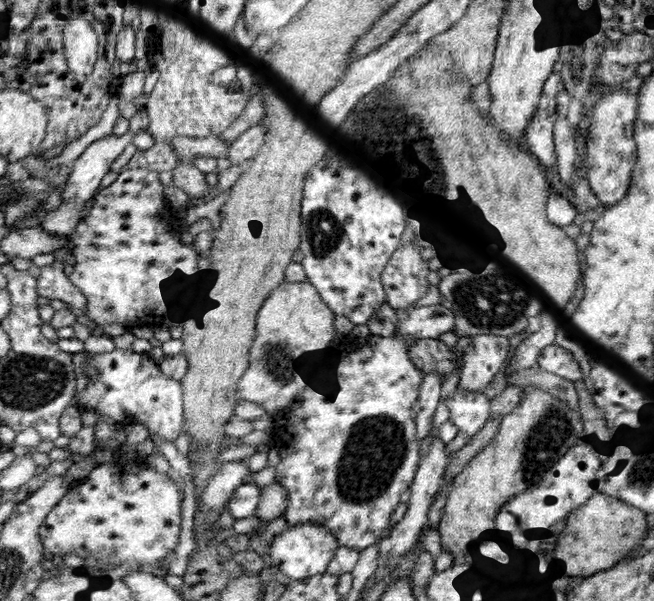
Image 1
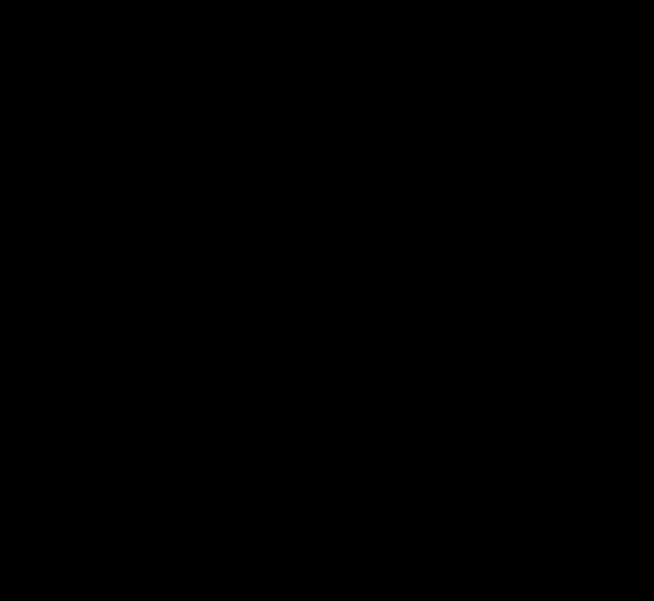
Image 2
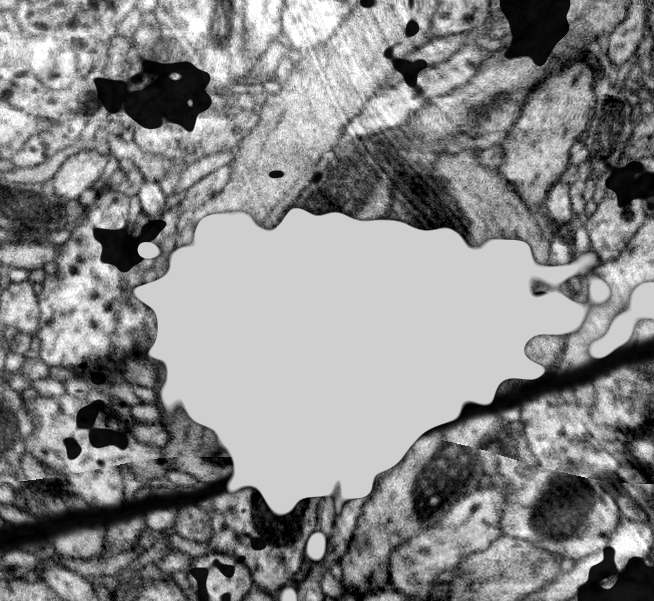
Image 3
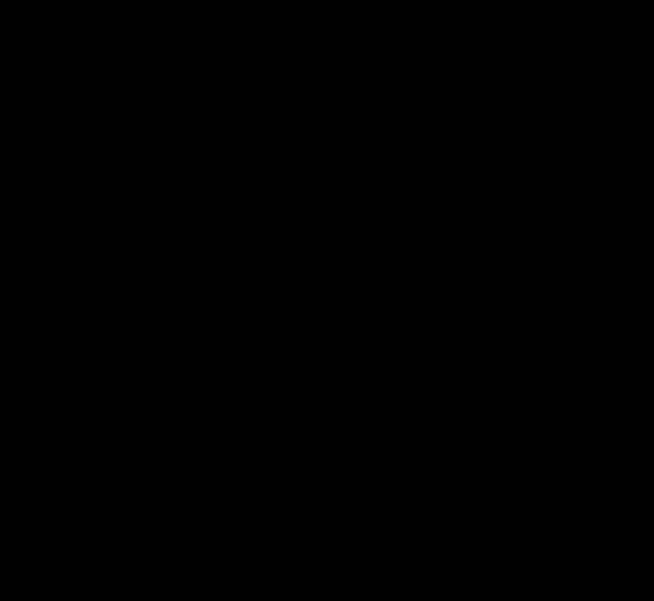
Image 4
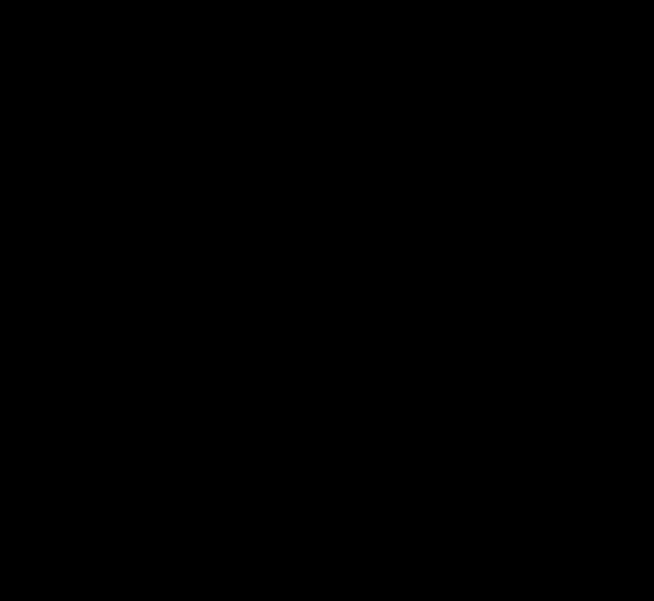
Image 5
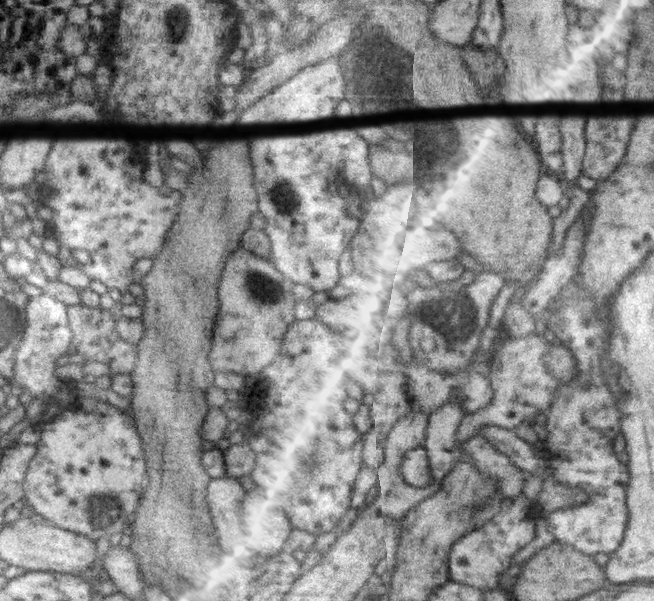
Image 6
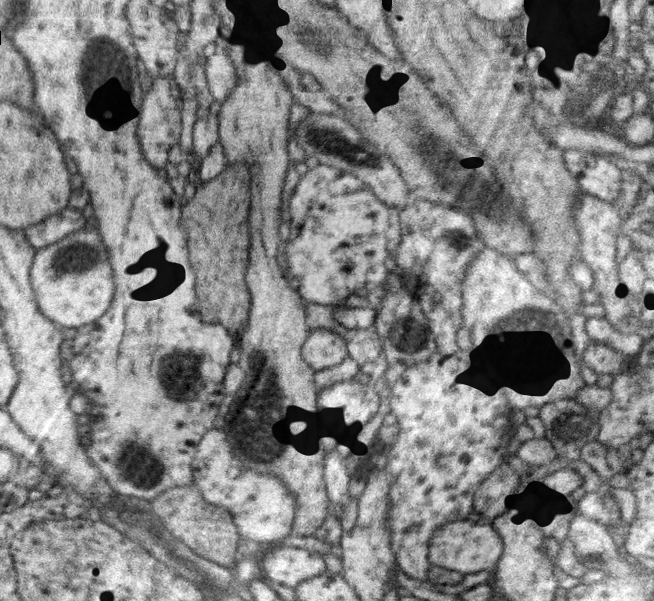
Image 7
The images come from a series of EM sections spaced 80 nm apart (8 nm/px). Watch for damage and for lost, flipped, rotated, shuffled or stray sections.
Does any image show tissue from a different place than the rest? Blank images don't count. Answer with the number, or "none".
none

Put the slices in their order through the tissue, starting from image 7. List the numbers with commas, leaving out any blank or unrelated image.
7, 3, 1, 6

